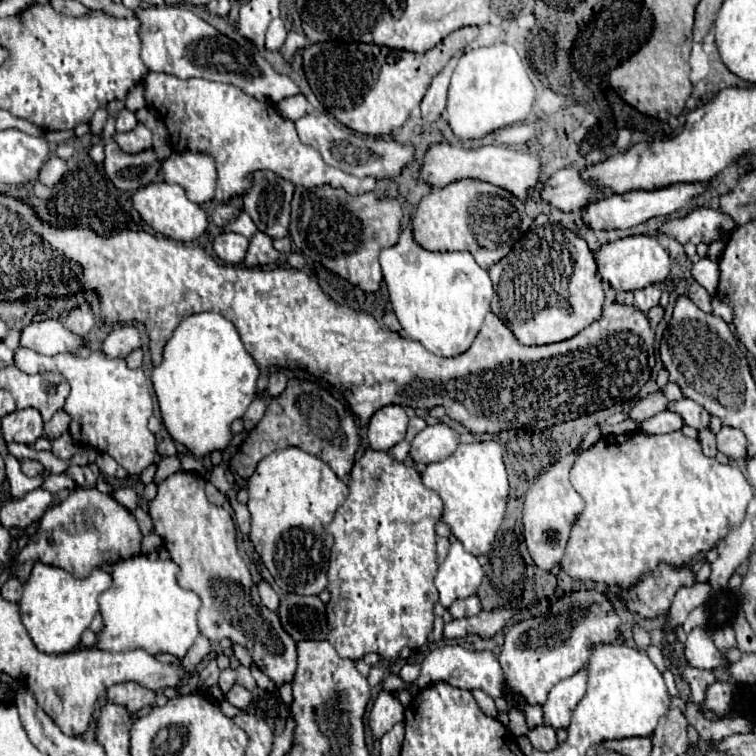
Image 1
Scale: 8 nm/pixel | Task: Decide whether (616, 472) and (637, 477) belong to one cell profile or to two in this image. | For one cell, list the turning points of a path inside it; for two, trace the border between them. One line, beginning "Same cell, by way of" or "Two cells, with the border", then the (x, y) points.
Same cell, by way of (616, 477)

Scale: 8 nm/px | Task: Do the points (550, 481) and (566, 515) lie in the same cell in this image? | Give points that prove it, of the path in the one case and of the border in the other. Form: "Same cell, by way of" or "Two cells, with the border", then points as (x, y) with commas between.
Same cell, by way of (563, 497)

